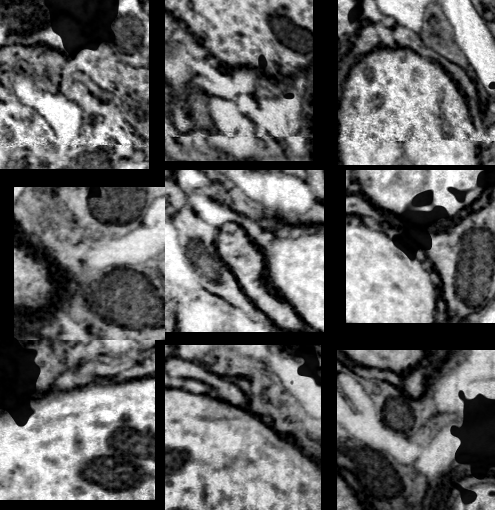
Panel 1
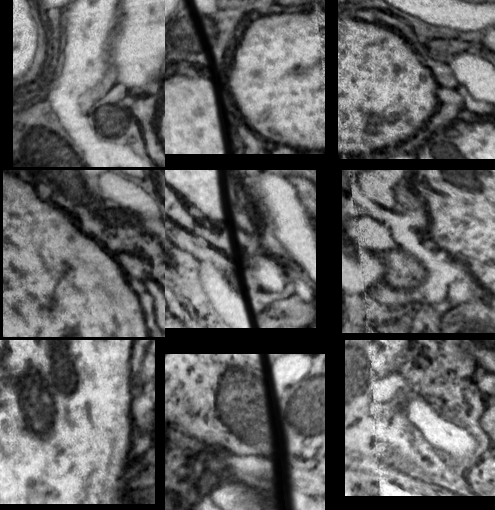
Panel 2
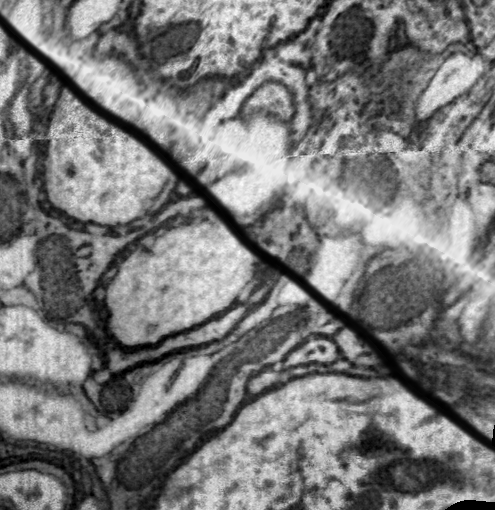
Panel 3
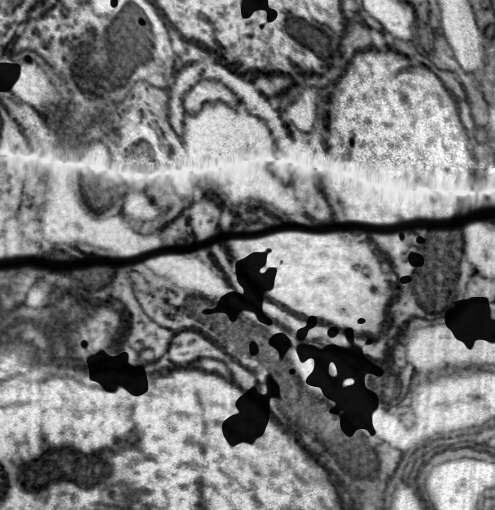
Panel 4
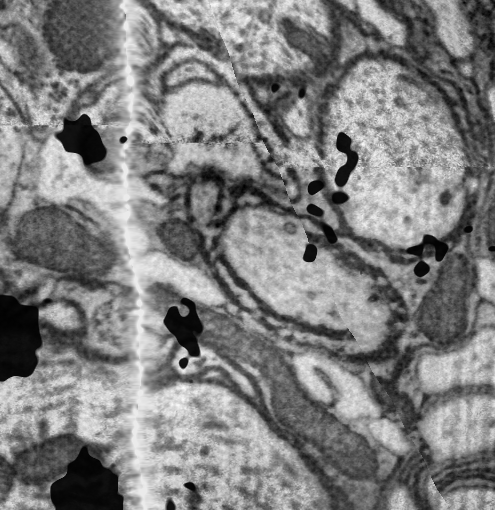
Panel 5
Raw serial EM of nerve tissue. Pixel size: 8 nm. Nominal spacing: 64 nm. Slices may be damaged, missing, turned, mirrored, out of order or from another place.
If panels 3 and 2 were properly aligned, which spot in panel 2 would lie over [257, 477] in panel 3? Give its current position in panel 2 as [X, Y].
[31, 269]

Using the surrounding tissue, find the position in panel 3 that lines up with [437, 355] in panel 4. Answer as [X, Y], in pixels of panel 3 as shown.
[64, 359]

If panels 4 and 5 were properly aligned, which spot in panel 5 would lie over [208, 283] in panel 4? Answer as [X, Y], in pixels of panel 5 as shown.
[210, 294]

